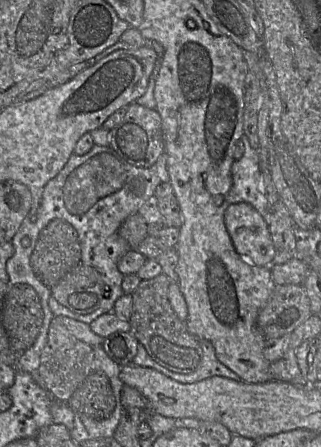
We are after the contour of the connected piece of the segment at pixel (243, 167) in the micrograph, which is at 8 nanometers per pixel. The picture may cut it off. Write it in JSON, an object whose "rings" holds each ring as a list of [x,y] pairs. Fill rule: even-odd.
{"rings":[[[243,135],[241,141],[245,147],[243,156],[231,166],[232,185],[226,196],[227,202],[248,203],[263,217],[268,212],[269,201],[261,177],[259,156]]]}

